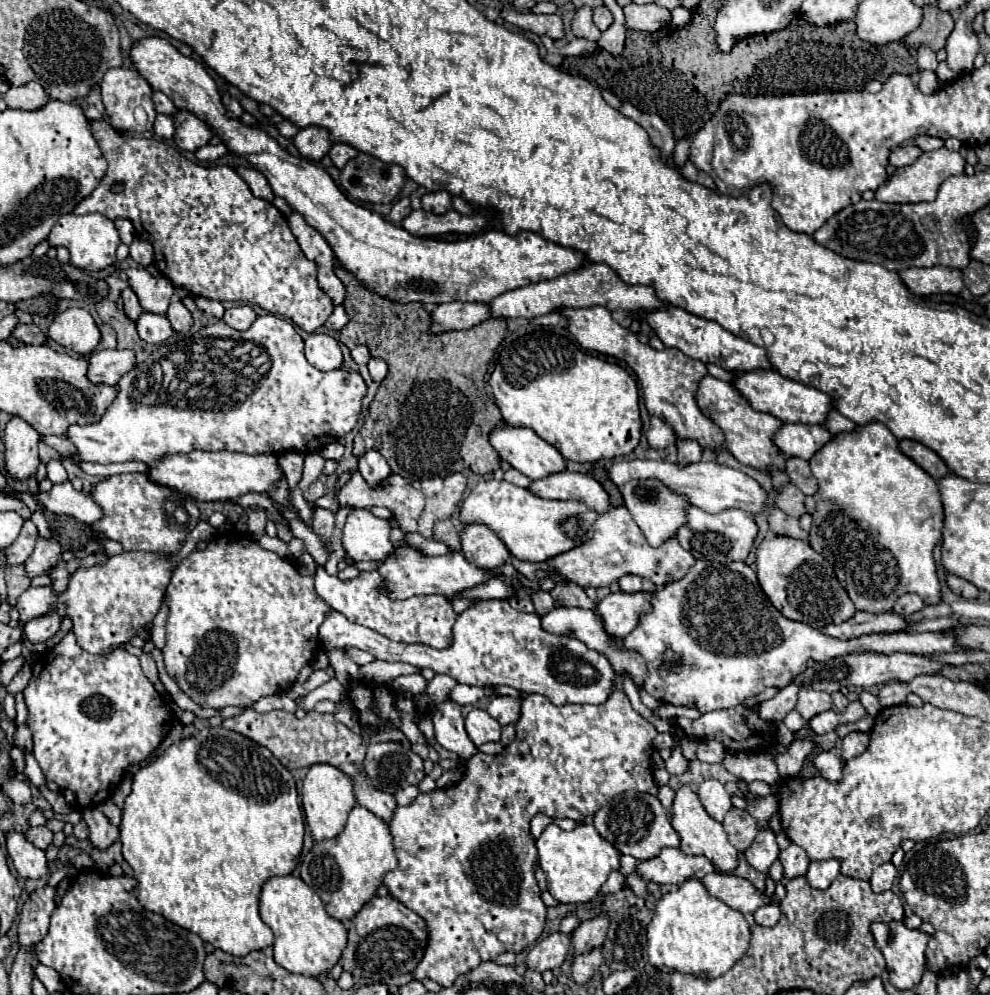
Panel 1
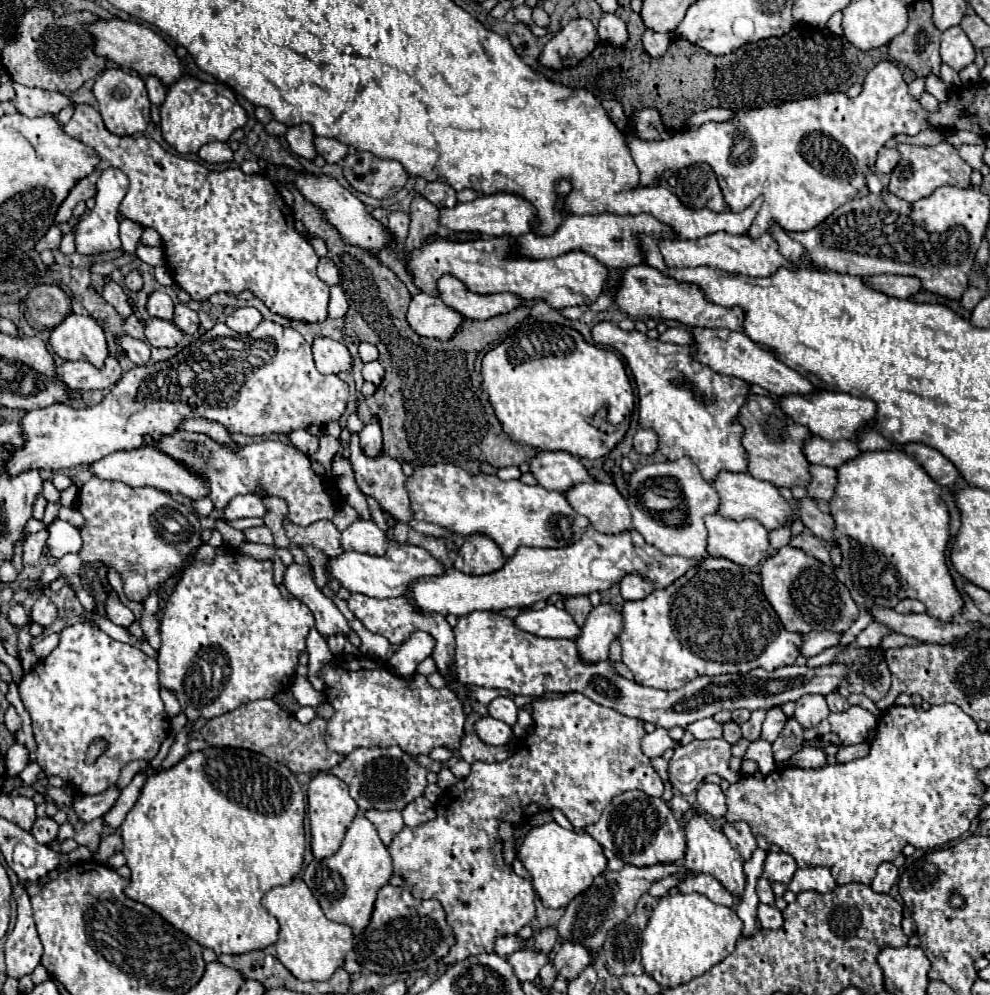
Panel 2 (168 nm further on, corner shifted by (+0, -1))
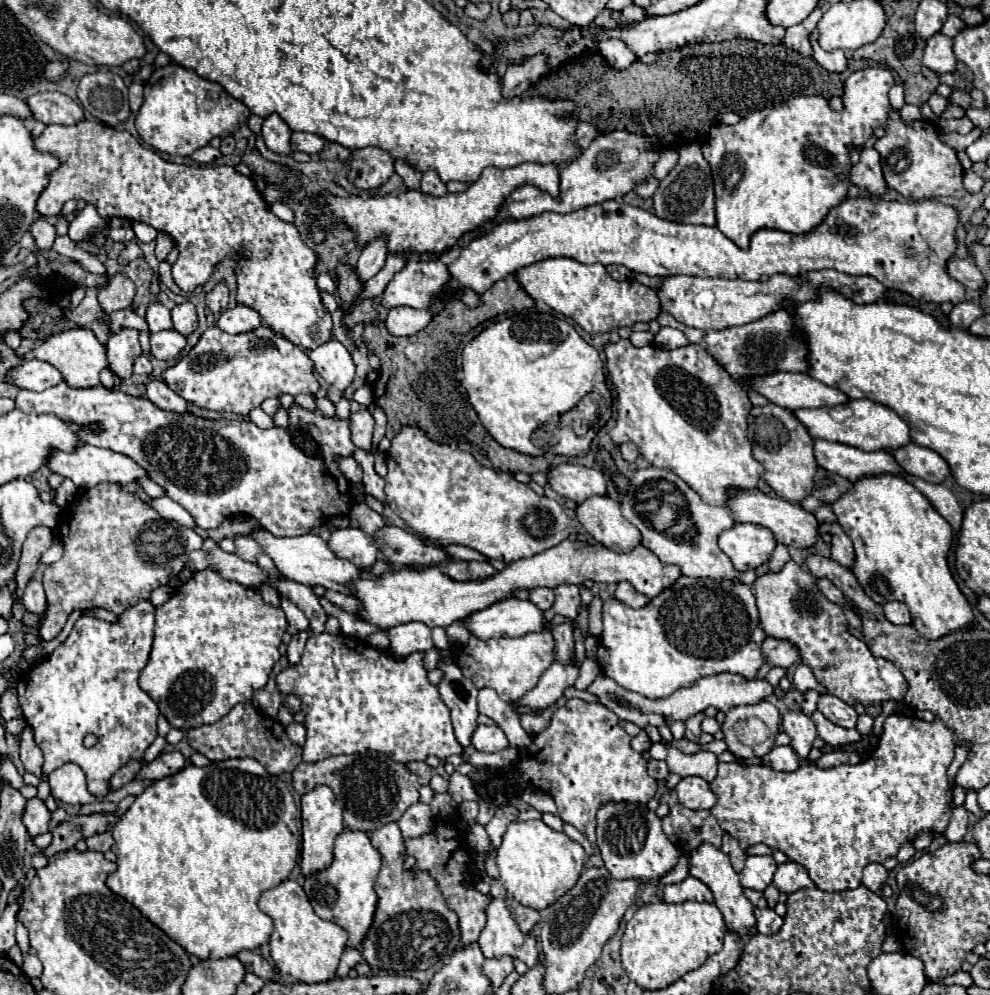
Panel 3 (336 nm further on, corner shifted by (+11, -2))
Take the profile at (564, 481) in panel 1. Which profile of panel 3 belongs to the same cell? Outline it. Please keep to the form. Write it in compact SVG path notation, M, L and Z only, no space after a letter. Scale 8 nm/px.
M590 496L576 506L576 518L584 530L600 544L614 552L628 552L640 544L638 528L634 528L620 512L610 496Z

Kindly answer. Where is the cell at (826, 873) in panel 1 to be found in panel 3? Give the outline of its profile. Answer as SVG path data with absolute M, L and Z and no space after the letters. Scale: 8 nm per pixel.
M784 862L778 866L778 870L774 874L774 886L780 892L790 894L800 888L812 888L814 882L810 880L806 868L802 868L800 864L794 864L794 862Z

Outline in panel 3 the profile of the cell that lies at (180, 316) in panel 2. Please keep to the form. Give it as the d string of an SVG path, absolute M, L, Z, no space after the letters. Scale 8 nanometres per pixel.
M192 302L178 304L176 308L172 308L170 314L172 314L174 330L180 332L182 336L190 336L196 330L198 320L196 320L196 308L192 306Z

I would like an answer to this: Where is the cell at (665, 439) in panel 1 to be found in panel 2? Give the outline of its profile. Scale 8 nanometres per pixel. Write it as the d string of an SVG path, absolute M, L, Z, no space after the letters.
M639 429L633 437L633 447L641 455L653 455L657 451L657 435L651 429Z

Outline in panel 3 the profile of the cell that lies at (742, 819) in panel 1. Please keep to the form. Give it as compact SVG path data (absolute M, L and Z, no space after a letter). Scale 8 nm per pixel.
M728 832L722 836L722 852L724 852L724 854L730 858L730 862L732 862L732 868L734 868L736 872L740 872L740 870L744 868L746 854L744 854L744 850L740 848L738 840L736 840L734 836L730 836Z

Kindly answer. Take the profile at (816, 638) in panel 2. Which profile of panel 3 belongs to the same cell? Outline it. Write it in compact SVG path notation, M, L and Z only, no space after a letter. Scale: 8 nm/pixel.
M766 638L762 644L762 652L766 656L766 662L772 666L784 666L790 668L800 660L798 648L790 640L780 640L780 638Z

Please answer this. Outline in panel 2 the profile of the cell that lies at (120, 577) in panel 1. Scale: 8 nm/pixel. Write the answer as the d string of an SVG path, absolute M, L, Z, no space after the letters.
M15 603L11 609L9 609L9 613L7 613L7 619L9 619L9 623L11 625L25 625L27 621L29 621L29 611L25 611L23 609L23 605L19 605L19 603Z

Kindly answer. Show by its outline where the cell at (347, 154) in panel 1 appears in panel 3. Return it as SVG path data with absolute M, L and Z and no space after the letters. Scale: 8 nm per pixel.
M292 132L292 150L300 150L306 154L320 154L326 148L326 140L308 132Z

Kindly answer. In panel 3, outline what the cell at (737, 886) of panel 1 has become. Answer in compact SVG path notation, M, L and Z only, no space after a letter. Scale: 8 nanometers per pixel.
M688 876L686 880L664 886L664 900L666 902L686 902L686 900L696 900L696 902L712 902L712 892L706 884L702 884L698 878Z

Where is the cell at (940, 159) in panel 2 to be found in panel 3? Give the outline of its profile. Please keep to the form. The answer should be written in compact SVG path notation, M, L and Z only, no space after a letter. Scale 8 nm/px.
M898 110L890 114L886 136L878 138L874 148L882 156L882 172L888 188L896 190L908 200L924 200L938 196L962 198L966 194L962 186L962 166L956 160L956 150L940 140L940 132L932 122L914 122L912 126L902 124Z

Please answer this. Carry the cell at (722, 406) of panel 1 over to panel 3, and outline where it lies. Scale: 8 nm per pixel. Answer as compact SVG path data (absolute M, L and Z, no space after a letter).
M776 404L754 406L748 414L748 440L752 444L752 456L764 466L762 480L780 498L800 502L812 492L814 472L818 468L812 452L814 440L790 410Z

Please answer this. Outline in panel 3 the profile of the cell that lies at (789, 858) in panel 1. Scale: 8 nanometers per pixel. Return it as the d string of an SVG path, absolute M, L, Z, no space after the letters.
M748 856L744 870L740 872L740 882L746 888L766 890L766 886L772 884L776 868L778 864L772 856Z

